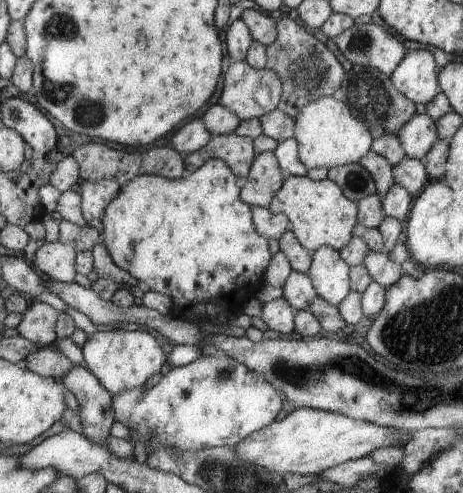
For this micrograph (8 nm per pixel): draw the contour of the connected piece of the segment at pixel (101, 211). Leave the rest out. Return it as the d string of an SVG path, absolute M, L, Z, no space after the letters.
M111 178L110 180L96 182L82 181L77 189L82 199L80 210L83 217L86 221L91 221L95 217L102 219L111 201L117 197L121 185Z

